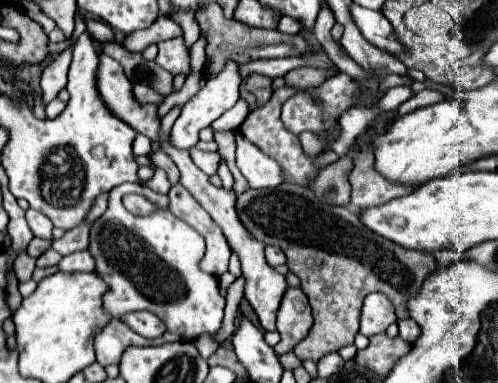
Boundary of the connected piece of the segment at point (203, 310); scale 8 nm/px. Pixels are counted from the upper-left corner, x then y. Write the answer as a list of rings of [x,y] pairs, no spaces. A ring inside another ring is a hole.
[[[123,183],[119,187],[115,187],[109,193],[109,207],[107,211],[91,225],[91,243],[89,243],[89,251],[97,261],[97,273],[103,277],[103,281],[109,285],[109,293],[105,293],[103,297],[103,305],[105,309],[113,315],[111,323],[95,337],[95,351],[97,351],[97,363],[101,363],[103,367],[111,365],[111,363],[119,363],[123,351],[129,345],[163,345],[163,343],[173,343],[173,341],[193,341],[203,333],[215,333],[221,327],[223,321],[223,309],[225,309],[225,299],[219,295],[219,285],[217,279],[209,273],[203,273],[199,269],[199,261],[205,255],[205,239],[185,221],[173,217],[173,213],[169,213],[169,203],[167,203],[167,195],[159,195],[155,191],[151,191],[149,187],[141,187],[141,185],[133,185],[133,183]],[[129,193],[137,193],[143,195],[145,199],[149,199],[153,205],[157,205],[157,209],[149,215],[133,215],[125,209],[123,205],[123,197]],[[129,311],[151,311],[155,313],[163,323],[165,323],[165,333],[157,339],[145,339],[141,335],[137,335],[135,331],[131,331],[119,317],[129,313]]]

